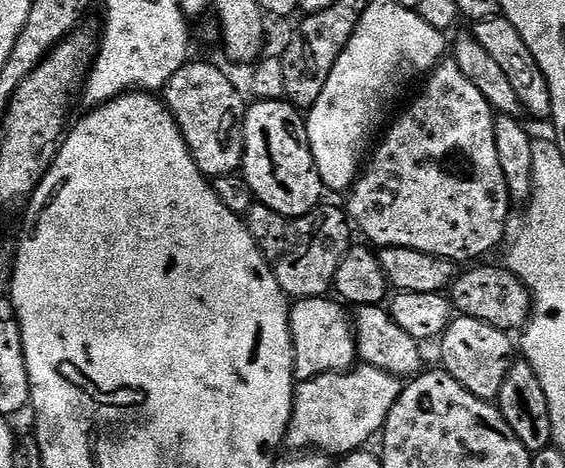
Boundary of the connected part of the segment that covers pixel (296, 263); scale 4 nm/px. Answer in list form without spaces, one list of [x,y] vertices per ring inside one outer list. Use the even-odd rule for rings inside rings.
[[[321,204],[307,215],[298,217],[291,226],[289,252],[275,264],[277,281],[286,297],[298,300],[328,295],[339,262],[352,247],[351,234],[353,235],[353,226],[342,207],[339,209]]]

